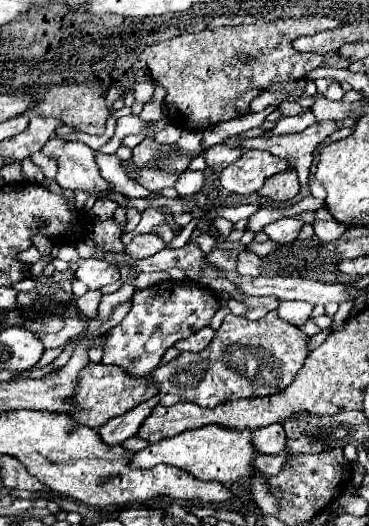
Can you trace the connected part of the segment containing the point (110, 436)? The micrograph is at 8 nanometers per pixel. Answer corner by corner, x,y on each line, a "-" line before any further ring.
158,396
150,398
148,402
144,404
138,404
136,408
132,408
130,412
122,414
122,416
116,416
112,420
108,420
100,430
98,430
98,436
102,438
104,444
110,444
110,446
116,446
116,444
122,444
124,440
128,440
130,436
134,436
134,432
138,432
142,420
152,412
152,408
158,404

